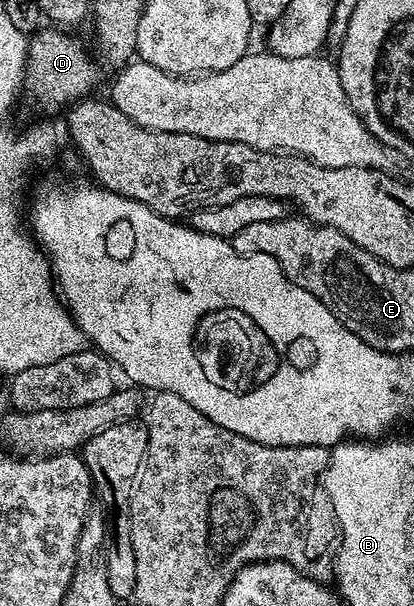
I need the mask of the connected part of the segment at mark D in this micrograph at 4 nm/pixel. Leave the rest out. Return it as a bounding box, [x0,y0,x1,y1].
[24,29,100,111]

